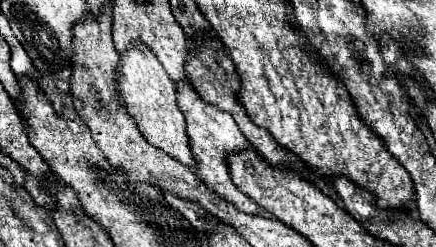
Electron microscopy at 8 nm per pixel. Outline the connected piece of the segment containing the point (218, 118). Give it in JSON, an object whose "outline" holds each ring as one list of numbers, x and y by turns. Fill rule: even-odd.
{"outline":[[177,81,177,107,179,111,185,115,187,121,187,137,189,137,189,145,191,145,191,153,197,161,195,167,195,175,201,183,205,183,213,193,221,195,225,201,233,203,239,211,243,213,251,213,251,215,261,215,261,207,255,205,253,201,249,201,249,197,245,197,231,181,229,171,225,169,225,153,229,153,229,149,241,149,241,145,249,145,245,141,245,137,241,135,241,131,237,129,233,117,229,117,229,113,221,111,219,107,213,107,209,103,205,103,197,91,193,89,193,85,189,81]]}

